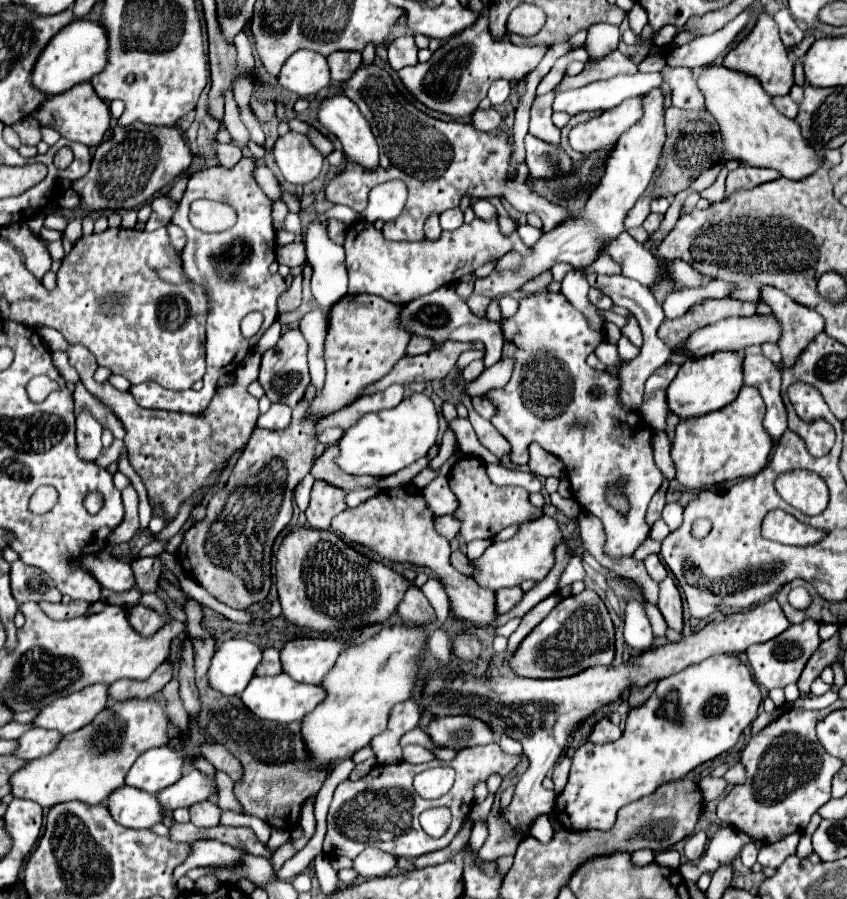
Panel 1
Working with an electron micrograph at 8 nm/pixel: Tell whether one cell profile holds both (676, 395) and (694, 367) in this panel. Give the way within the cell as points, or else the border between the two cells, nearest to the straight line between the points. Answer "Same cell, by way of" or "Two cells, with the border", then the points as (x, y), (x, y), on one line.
Same cell, by way of (689, 381)

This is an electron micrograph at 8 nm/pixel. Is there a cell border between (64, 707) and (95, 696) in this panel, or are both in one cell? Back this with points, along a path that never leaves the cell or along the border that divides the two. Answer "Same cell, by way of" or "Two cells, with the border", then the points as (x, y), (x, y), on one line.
Same cell, by way of (79, 702)

